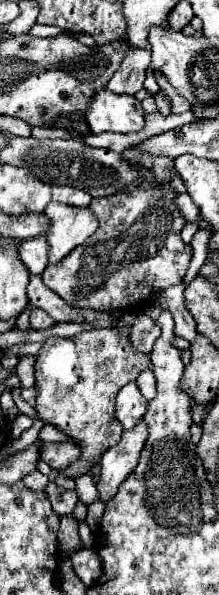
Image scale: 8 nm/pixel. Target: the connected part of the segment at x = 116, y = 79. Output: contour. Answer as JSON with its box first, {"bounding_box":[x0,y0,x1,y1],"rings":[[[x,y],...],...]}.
{"bounding_box":[107,45,151,95],"rings":[[[129,45],[129,51],[127,51],[121,67],[111,77],[107,87],[113,93],[135,95],[139,89],[143,89],[143,81],[145,81],[149,63],[151,63],[151,57],[145,49],[135,49],[133,45]]]}

